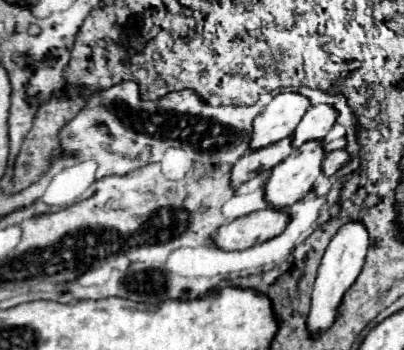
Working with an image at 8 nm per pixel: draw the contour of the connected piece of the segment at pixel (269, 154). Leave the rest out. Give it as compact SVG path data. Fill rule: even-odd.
M284 138L280 142L276 142L274 146L262 148L262 150L254 150L246 156L242 156L230 170L230 184L232 186L240 186L242 182L254 178L258 172L264 170L272 170L280 160L284 160L288 154L292 152L292 144L290 138Z

